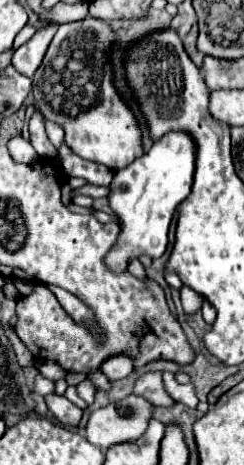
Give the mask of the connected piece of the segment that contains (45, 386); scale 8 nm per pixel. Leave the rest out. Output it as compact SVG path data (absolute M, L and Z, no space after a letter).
M41 373L35 377L35 385L33 385L33 393L37 395L47 395L47 393L53 393L53 381L43 377Z

